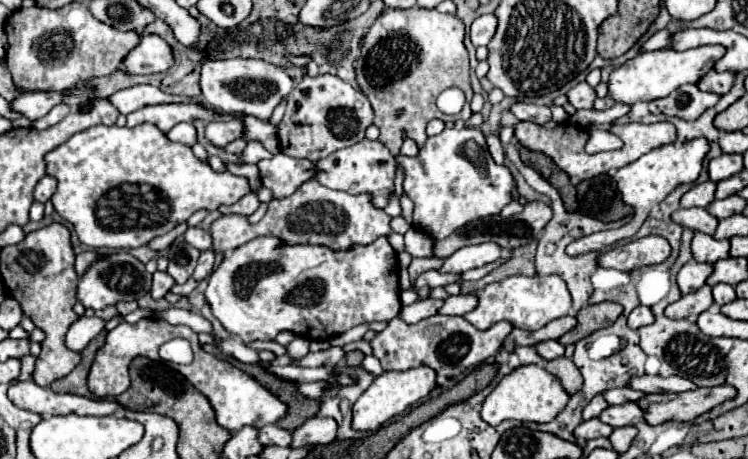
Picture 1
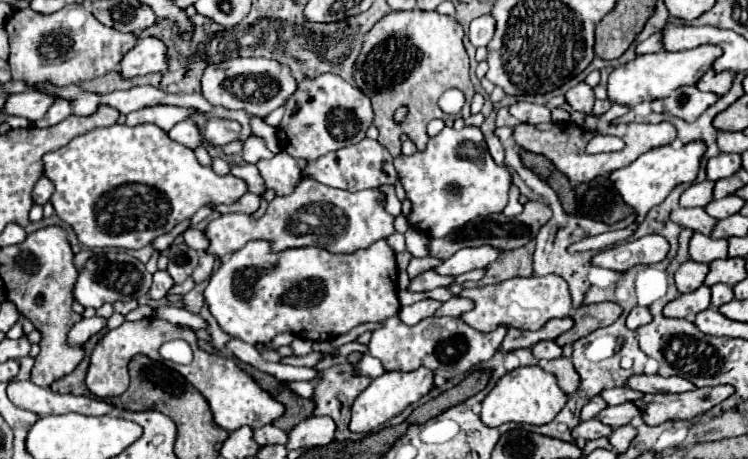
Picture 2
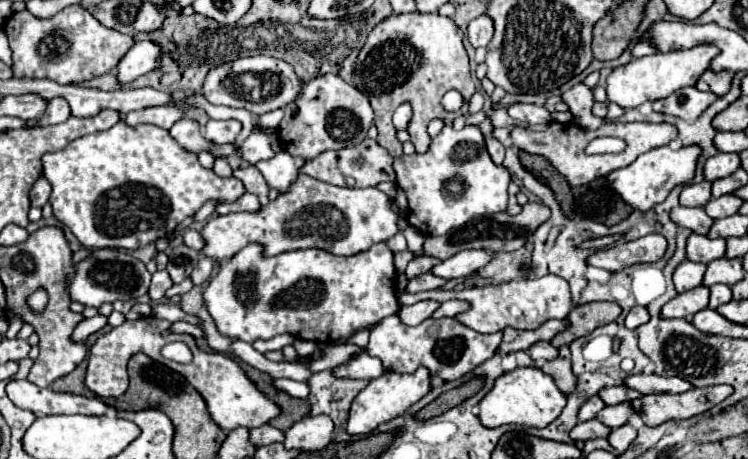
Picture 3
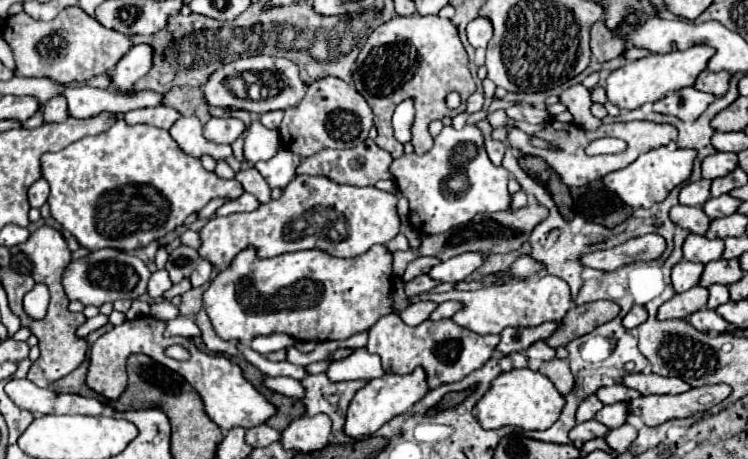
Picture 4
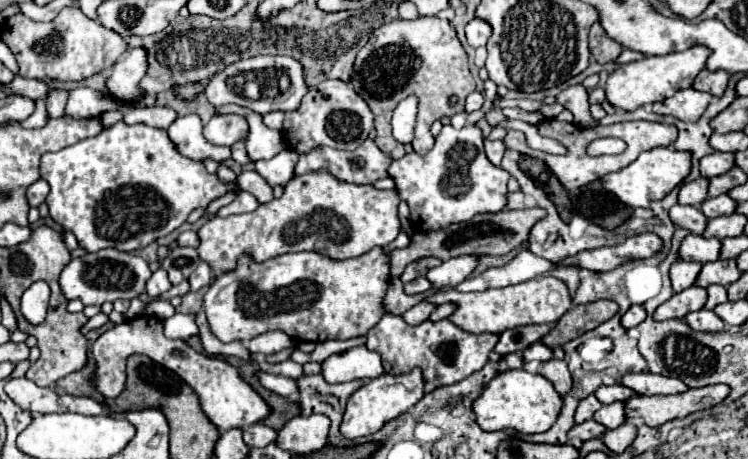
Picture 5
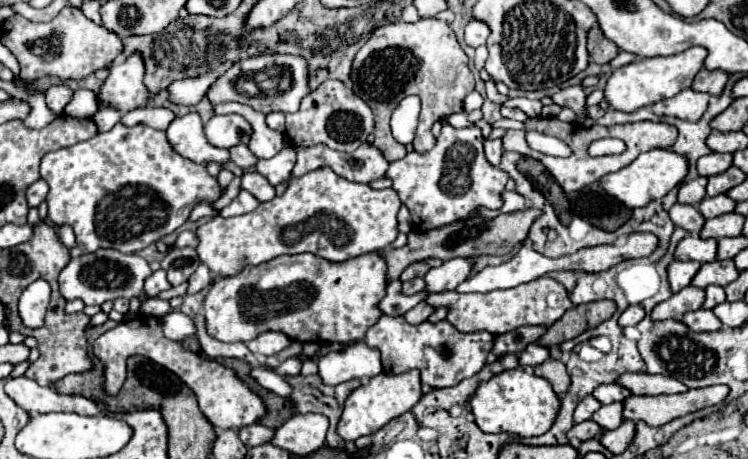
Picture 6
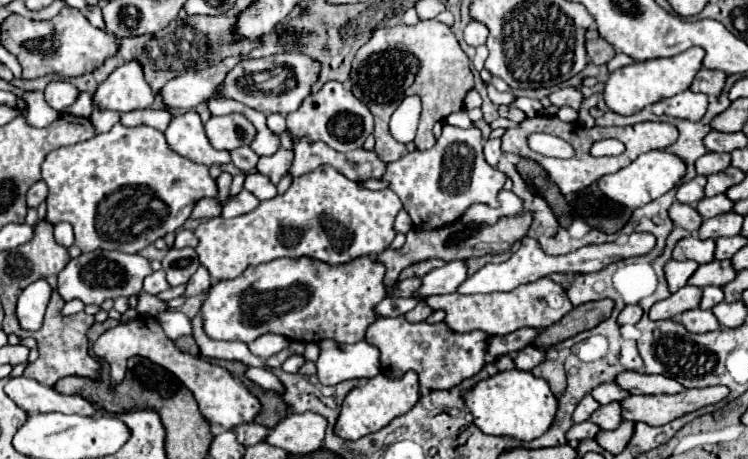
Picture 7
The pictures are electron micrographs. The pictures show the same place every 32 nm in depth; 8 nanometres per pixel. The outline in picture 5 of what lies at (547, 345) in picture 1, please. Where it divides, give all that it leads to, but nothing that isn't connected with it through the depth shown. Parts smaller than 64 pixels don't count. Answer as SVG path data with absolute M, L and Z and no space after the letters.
M534 342L530 348L524 350L524 360L530 362L530 360L540 360L540 362L546 362L546 360L552 360L554 358L554 352L550 348L546 348L546 344L542 342Z

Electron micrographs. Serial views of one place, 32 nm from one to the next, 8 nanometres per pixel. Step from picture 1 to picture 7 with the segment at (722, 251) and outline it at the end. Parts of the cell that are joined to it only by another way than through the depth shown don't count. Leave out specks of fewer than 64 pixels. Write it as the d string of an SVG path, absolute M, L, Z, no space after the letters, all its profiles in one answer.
M688 236L676 244L672 258L696 260L698 264L706 264L706 262L714 260L714 248L716 248L714 240L700 240L698 236Z

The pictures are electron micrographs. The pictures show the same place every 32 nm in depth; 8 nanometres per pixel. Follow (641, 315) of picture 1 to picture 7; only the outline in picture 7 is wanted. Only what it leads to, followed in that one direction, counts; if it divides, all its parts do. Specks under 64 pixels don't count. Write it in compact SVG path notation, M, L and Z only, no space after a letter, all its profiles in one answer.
M638 304L636 306L626 306L620 312L620 316L618 316L618 324L620 326L624 326L624 324L636 324L642 318L642 314L644 314L644 310Z

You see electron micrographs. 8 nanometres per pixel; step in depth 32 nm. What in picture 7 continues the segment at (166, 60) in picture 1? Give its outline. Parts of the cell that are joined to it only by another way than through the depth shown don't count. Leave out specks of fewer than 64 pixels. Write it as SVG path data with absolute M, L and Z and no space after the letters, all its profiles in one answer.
M138 60L122 62L94 92L94 104L100 110L130 112L138 108L150 108L154 92L144 78Z

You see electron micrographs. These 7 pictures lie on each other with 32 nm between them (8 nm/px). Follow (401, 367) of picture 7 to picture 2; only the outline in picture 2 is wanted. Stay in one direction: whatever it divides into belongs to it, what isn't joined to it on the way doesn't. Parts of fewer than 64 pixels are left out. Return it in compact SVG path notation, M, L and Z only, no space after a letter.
M392 316L390 320L384 322L380 330L372 334L368 348L370 354L382 362L384 370L408 372L426 366L434 374L440 374L444 378L454 378L476 368L480 362L492 358L500 348L506 332L508 332L506 324L500 324L494 332L478 332L470 328L464 320L450 316L432 316L418 322L416 326L402 324L398 316Z

